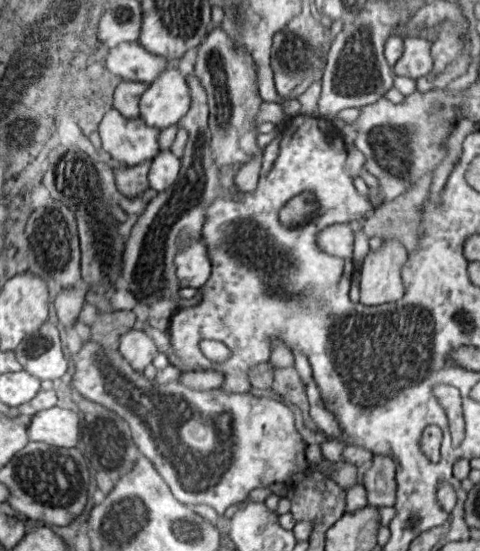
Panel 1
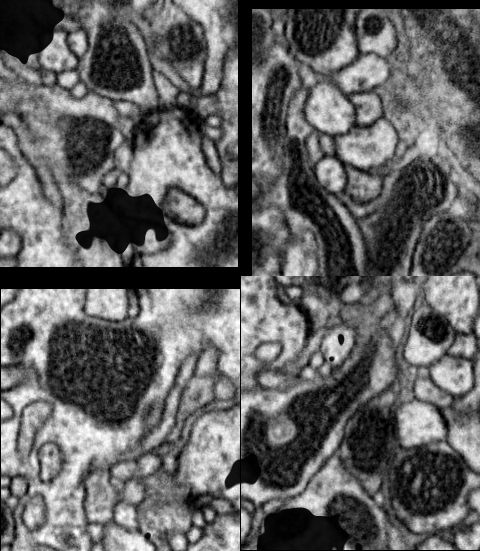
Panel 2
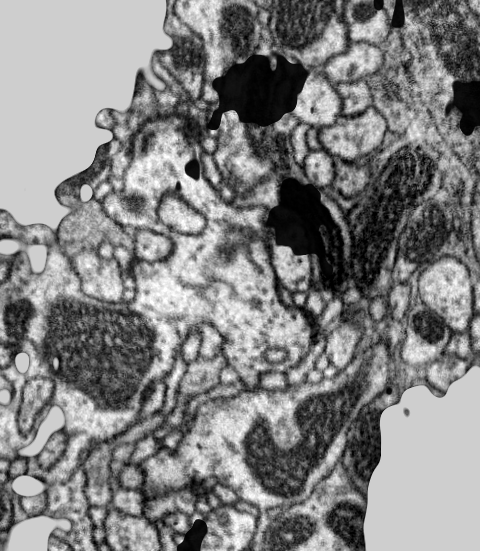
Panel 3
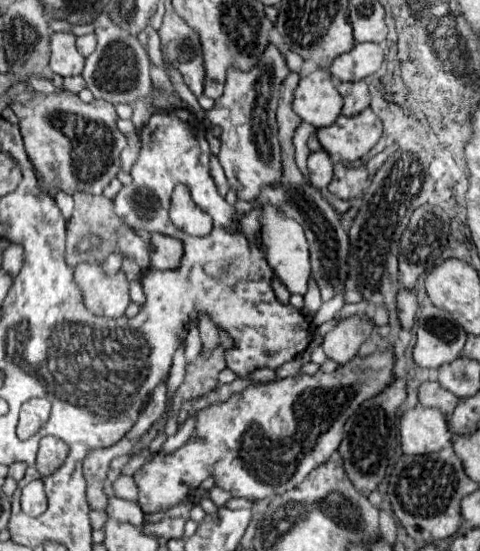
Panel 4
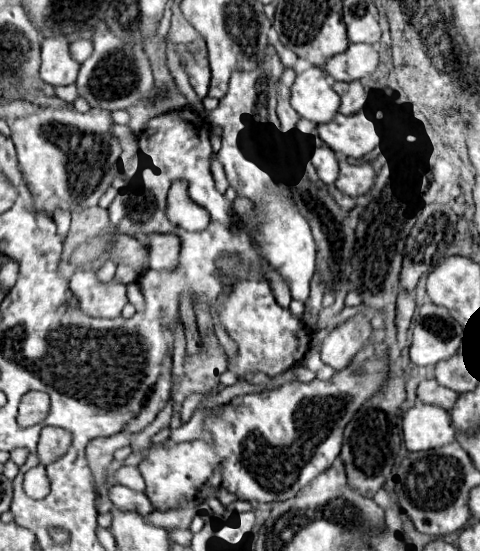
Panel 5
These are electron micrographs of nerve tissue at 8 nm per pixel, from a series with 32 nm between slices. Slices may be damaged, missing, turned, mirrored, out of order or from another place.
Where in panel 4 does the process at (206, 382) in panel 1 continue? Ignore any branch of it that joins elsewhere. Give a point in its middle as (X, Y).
(264, 376)

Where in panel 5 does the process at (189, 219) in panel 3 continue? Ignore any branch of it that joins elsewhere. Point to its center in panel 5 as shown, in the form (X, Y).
(181, 211)

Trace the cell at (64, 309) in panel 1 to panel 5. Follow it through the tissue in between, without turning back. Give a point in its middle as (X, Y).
(406, 302)

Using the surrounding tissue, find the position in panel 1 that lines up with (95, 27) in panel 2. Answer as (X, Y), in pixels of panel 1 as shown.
(376, 35)

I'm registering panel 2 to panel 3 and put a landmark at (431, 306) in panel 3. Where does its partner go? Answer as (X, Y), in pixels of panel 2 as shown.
(437, 308)

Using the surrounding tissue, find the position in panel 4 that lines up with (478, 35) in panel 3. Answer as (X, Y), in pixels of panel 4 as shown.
(471, 34)

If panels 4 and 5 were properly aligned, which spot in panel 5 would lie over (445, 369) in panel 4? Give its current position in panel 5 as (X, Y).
(442, 367)

